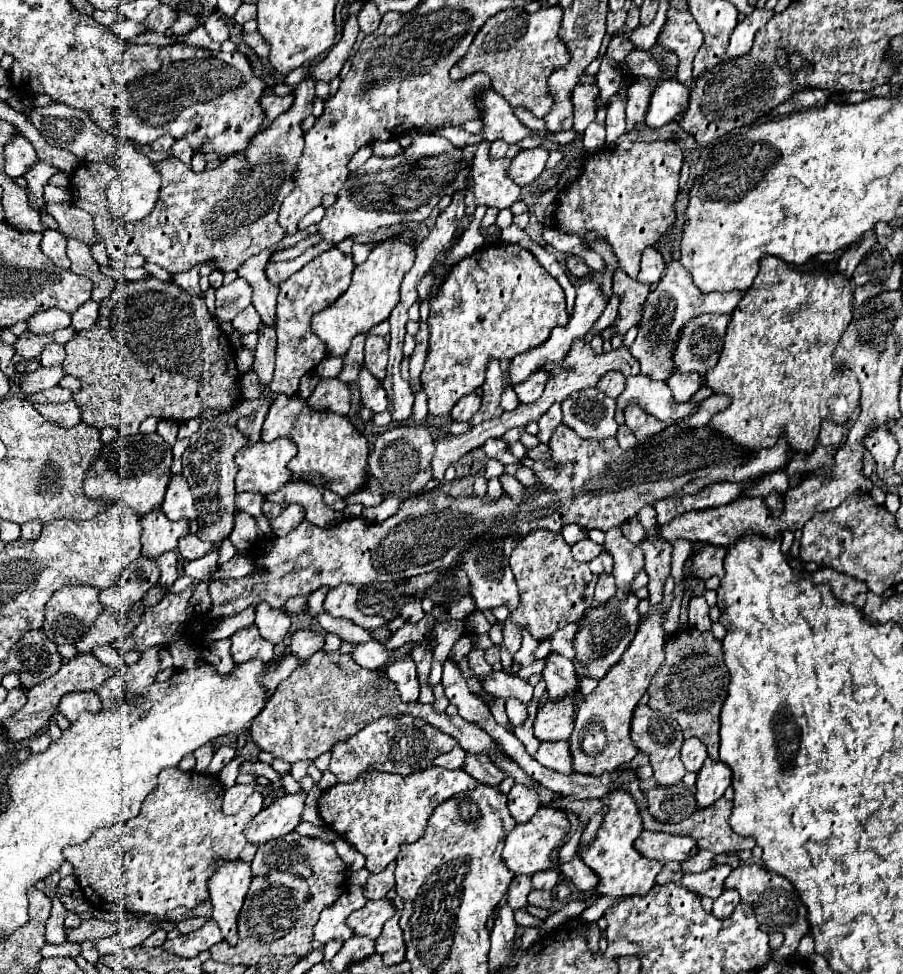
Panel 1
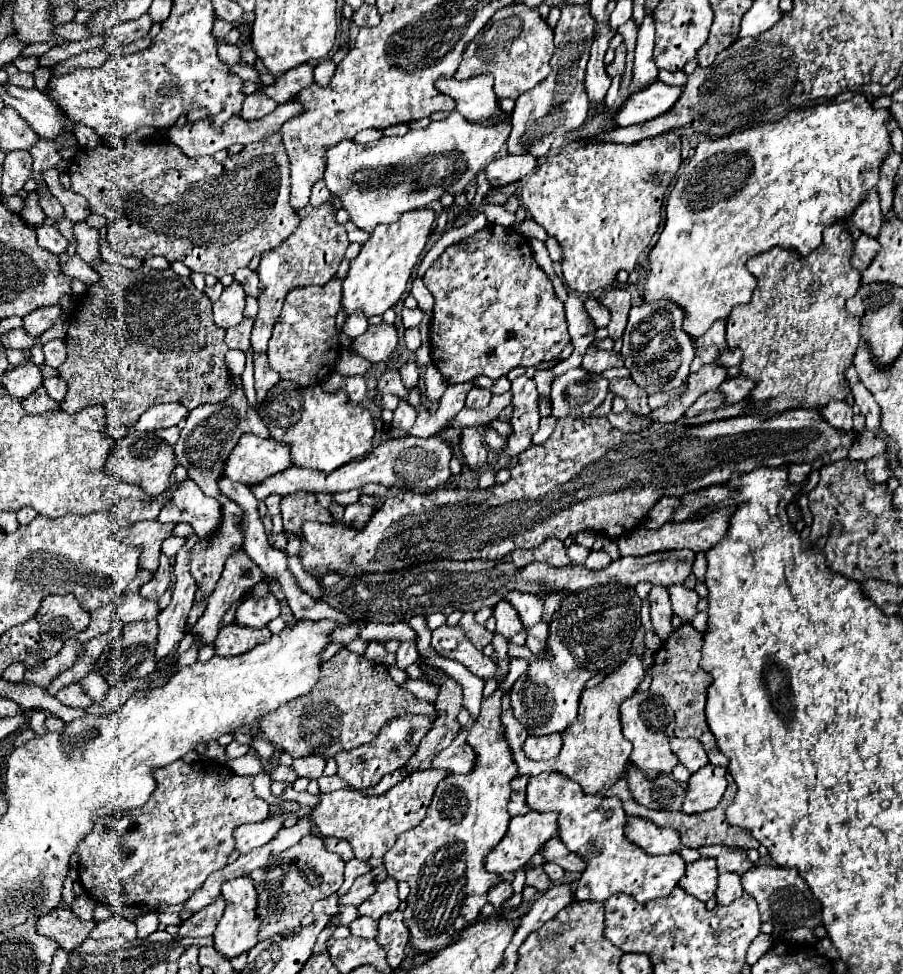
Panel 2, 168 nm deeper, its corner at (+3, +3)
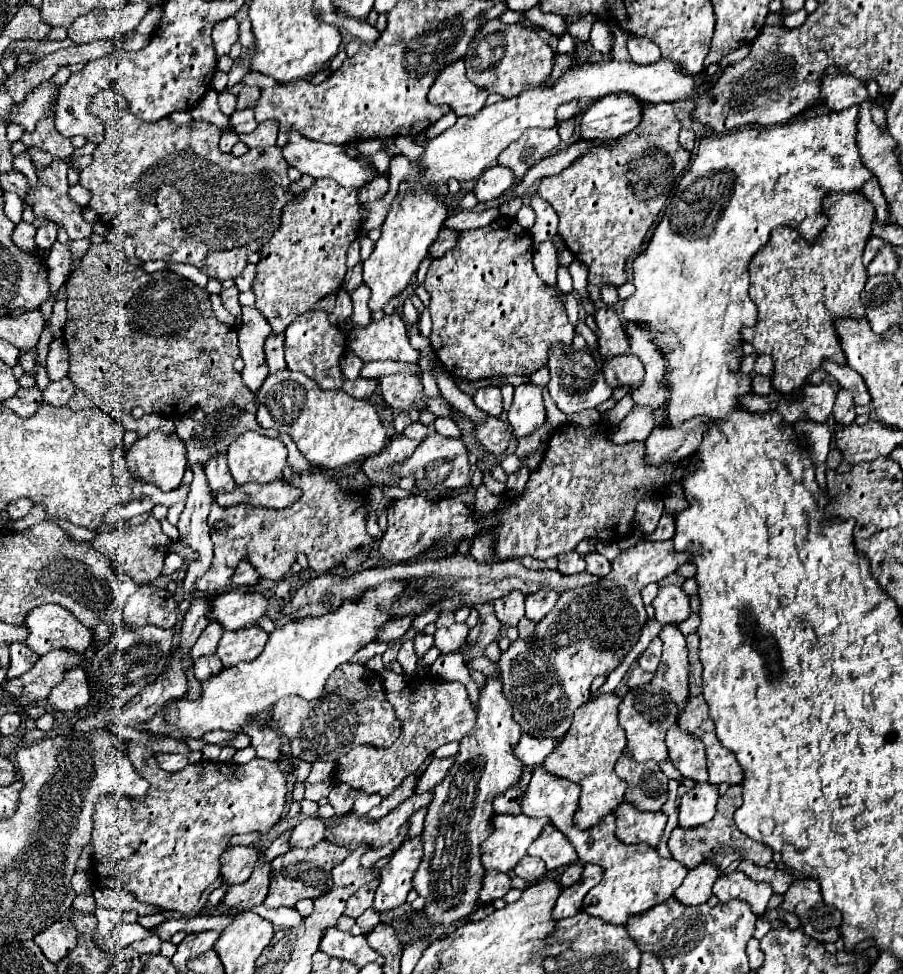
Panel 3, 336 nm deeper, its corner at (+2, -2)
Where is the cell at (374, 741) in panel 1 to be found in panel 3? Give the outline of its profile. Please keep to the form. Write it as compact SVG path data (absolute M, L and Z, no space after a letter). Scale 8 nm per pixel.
M430 675L410 677L406 689L402 693L388 693L388 699L392 701L400 721L404 723L396 743L388 749L372 749L370 745L360 745L338 759L336 771L336 779L348 783L352 789L378 793L382 797L390 795L402 783L402 779L414 773L422 765L422 761L440 745L462 741L462 737L472 731L476 719L476 711L472 709L466 687L462 683L440 681Z

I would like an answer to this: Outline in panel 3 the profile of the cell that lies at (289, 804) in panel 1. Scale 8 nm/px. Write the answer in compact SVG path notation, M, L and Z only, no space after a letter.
M234 845L222 853L222 877L226 883L242 883L250 877L254 865L258 863L260 849L256 845Z

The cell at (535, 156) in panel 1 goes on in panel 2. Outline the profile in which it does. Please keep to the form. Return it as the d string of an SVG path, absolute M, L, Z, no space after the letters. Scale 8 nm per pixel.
M497 156L495 160L491 160L491 164L487 164L485 168L485 178L491 184L491 188L501 188L507 186L511 182L519 182L523 178L527 178L537 166L537 158L535 156Z

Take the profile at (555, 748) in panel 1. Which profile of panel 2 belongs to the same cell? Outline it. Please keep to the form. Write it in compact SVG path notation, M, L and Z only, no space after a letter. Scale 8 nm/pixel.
M561 734L547 736L527 736L523 742L523 752L529 760L551 760L561 750Z

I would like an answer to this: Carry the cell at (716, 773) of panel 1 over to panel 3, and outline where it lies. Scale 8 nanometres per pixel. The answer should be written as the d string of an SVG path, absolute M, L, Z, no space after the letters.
M696 783L690 791L686 791L680 799L680 827L698 827L710 821L716 813L718 801L718 785L712 783Z

